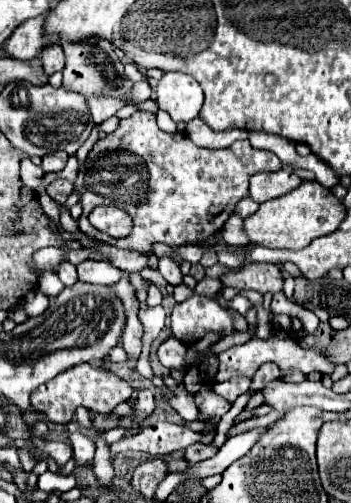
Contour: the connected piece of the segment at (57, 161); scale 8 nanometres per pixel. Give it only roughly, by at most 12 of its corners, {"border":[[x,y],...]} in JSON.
{"border":[[56,151],[42,157],[44,171],[62,171],[68,153]]}

